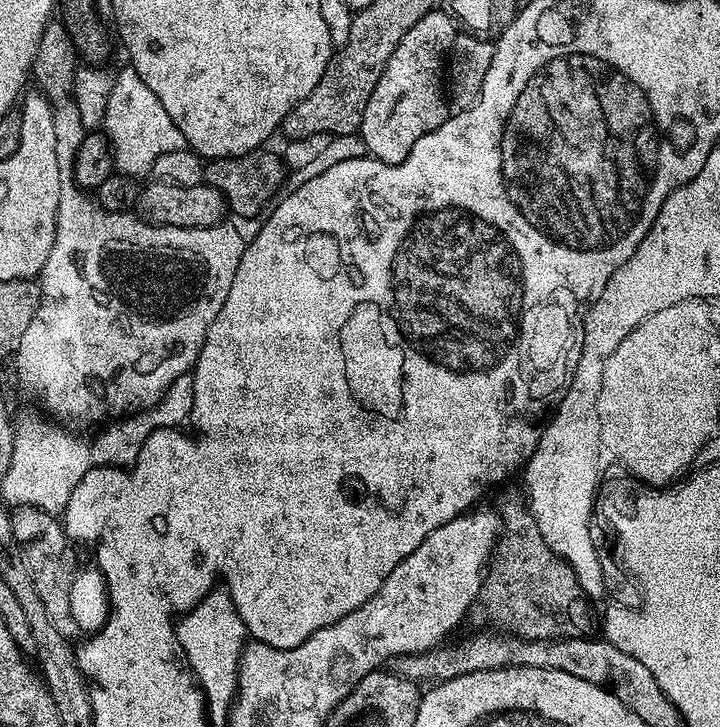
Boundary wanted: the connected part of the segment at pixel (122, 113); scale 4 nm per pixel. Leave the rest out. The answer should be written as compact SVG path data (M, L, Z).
M124 66L120 73L115 73L110 90L110 102L106 102L106 118L103 131L112 144L114 164L125 176L133 178L147 177L152 171L154 162L170 150L182 150L186 141L182 130L174 126L170 114L162 110L162 102L154 95L154 90L138 78L131 66Z

